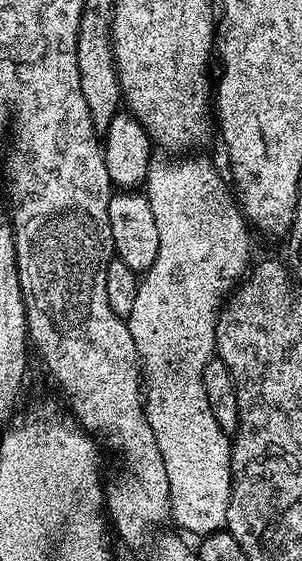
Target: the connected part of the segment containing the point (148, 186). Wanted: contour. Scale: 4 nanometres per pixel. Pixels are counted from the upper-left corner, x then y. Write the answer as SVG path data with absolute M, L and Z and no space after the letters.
M156 153L153 154L148 166L148 178L144 180L142 187L148 197L150 213L154 213L154 225L158 225L158 257L154 257L154 265L150 265L150 269L143 272L138 285L138 297L134 297L134 309L130 309L130 313L126 316L126 322L130 329L130 337L134 337L134 345L140 354L144 415L150 421L150 429L154 429L155 441L158 442L158 449L161 450L162 459L166 464L166 475L169 478L172 499L171 520L174 523L177 522L183 532L192 533L196 535L195 537L203 537L210 532L221 531L227 526L229 501L232 493L232 446L229 432L224 431L222 425L218 425L218 420L214 417L214 409L210 409L206 388L202 386L202 369L208 364L209 359L213 358L216 349L216 317L222 306L222 301L227 300L249 270L248 250L251 249L252 243L248 240L250 227L245 220L244 212L240 210L226 179L226 184L224 184L223 177L216 172L215 165L208 159L184 158L188 157L169 157L164 153Z

